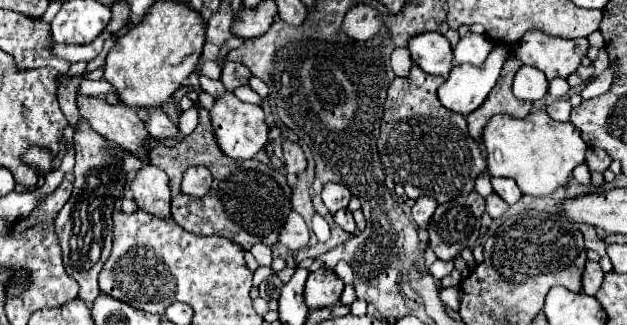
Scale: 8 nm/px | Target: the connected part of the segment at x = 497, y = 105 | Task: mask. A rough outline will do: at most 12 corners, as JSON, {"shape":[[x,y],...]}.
{"shape":[[508,58],[488,100],[468,116],[470,136],[480,142],[494,114],[524,118],[532,102],[512,94],[522,62]]}

